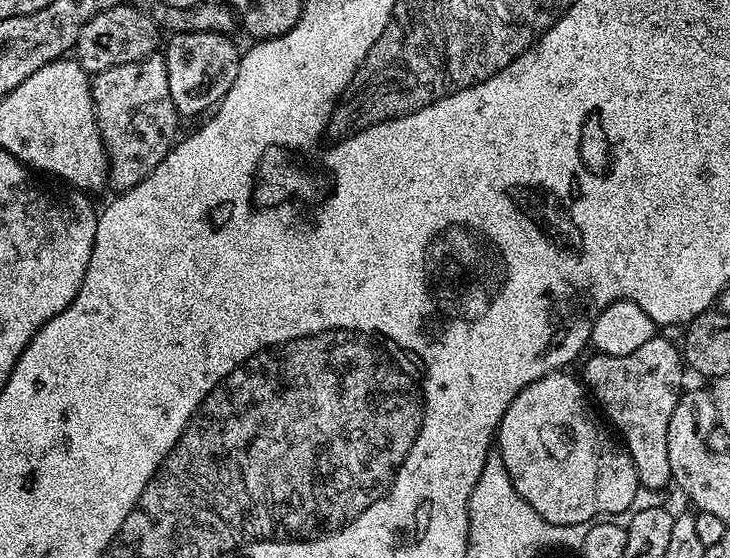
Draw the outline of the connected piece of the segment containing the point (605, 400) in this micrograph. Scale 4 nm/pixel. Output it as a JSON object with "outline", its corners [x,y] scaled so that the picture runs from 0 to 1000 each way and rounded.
{"outline":[[[908,599],[896,600],[863,634],[838,640],[816,631],[800,652],[799,686],[832,758],[847,781],[849,772],[848,787],[868,828],[878,876],[910,875],[921,867],[912,785],[918,771],[918,742],[923,742],[923,728],[929,728],[940,695],[937,667],[940,654],[933,625],[927,618],[925,624]]]}

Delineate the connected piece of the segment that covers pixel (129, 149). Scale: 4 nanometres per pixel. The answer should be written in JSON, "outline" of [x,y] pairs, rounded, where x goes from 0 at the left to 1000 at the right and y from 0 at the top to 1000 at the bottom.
{"outline":[[[219,97],[201,100],[199,108],[133,129],[125,147],[126,188],[148,278],[148,330],[159,335],[160,346],[171,344],[204,315],[244,251],[241,235],[249,210],[241,199],[238,176],[233,176],[227,111]]]}

